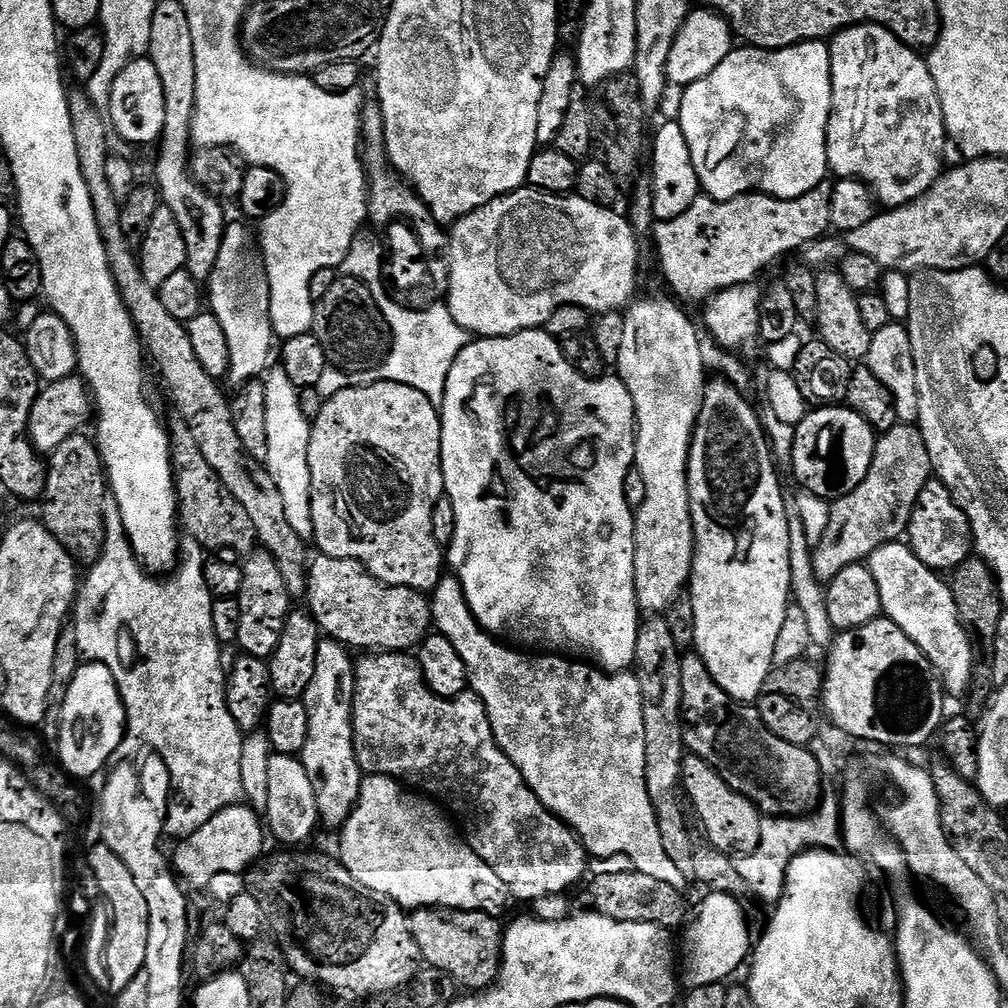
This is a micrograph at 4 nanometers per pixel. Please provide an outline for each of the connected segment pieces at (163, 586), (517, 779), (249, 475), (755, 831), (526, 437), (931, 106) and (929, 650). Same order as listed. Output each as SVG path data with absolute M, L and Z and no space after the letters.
M111 494L104 498L104 546L100 553L100 557L95 564L87 569L88 581L86 579L79 587L79 593L75 599L74 605L74 627L77 634L80 636L80 654L85 661L98 664L104 664L113 670L119 669L119 664L122 664L122 658L118 654L118 638L126 630L127 635L131 636L134 645L134 661L136 665L133 668L128 668L118 676L120 686L120 696L124 700L124 711L126 713L126 732L129 737L132 736L136 740L141 740L144 744L149 744L158 755L164 759L164 764L168 767L168 776L172 779L172 801L168 804L168 812L163 817L165 833L170 837L183 838L194 834L200 826L204 826L210 818L218 814L220 810L232 805L239 805L245 799L242 775L241 775L241 759L242 746L245 733L241 732L240 727L234 722L234 718L230 718L230 710L228 703L224 697L224 686L226 683L226 660L220 657L222 645L220 640L214 634L214 618L212 617L212 601L214 599L212 592L206 586L206 578L204 577L204 561L206 559L205 549L201 548L198 541L191 538L183 541L182 551L178 556L178 563L174 571L167 578L157 578L155 575L149 574L144 565L136 559L136 554L133 552L126 530L122 526L122 514L118 510L118 502Z
M377 651L361 656L364 657L355 661L356 689L352 703L352 737L361 773L390 776L435 798L441 805L451 804L464 819L462 832L467 844L506 882L515 899L517 896L534 902L543 896L559 896L586 876L590 856L579 836L545 808L514 762L498 746L486 706L475 692L469 690L451 698L434 694L424 681L419 659L408 652Z
M84 90L69 91L68 109L70 122L74 126L74 146L78 146L78 166L82 166L82 178L86 178L86 190L90 190L90 202L94 206L94 218L102 234L110 274L140 334L140 340L144 343L151 367L152 364L156 367L169 398L176 403L176 408L180 411L177 412L179 419L184 420L186 426L190 426L190 434L194 434L198 450L202 450L202 455L205 456L206 462L210 462L214 474L222 478L222 486L226 486L226 490L230 490L230 494L234 494L234 498L238 498L240 505L246 509L246 514L250 514L250 522L254 522L259 547L269 552L274 562L278 562L278 570L282 570L282 582L286 582L289 597L307 597L309 545L298 534L294 534L294 529L286 518L282 493L279 492L278 486L274 486L274 478L270 478L267 467L261 461L250 458L250 454L246 454L246 446L242 446L242 438L238 438L238 430L234 430L229 397L224 397L224 392L220 389L221 381L202 370L202 362L198 362L194 354L194 346L190 342L185 321L174 318L166 311L166 306L162 306L159 291L150 286L150 282L146 282L146 274L142 274L140 257L134 251L133 245L128 243L126 234L122 234L121 201L114 198L114 190L110 190L110 182L106 179L106 158L110 155L110 128L105 115Z
M691 754L684 757L680 782L687 803L690 808L692 803L692 808L704 827L701 828L703 835L707 836L711 844L718 846L718 850L735 854L737 857L755 851L760 844L764 824L762 813L756 805L735 792L706 761Z
M527 328L525 332L515 332L509 336L476 338L458 354L448 375L440 412L440 429L444 490L450 502L454 502L456 519L454 538L446 552L446 564L459 580L466 594L468 609L481 628L528 650L583 658L609 674L629 671L636 663L638 630L642 623L634 586L636 518L624 493L626 474L636 462L636 411L634 398L630 398L630 390L626 390L619 375L605 374L599 380L586 378L579 367L566 358L560 348L560 340L546 330Z
M856 24L852 28L843 28L830 40L832 53L832 109L828 119L828 166L831 175L836 178L860 180L872 189L872 195L885 209L901 208L911 200L917 200L936 185L945 171L944 147L949 147L948 132L944 129L942 102L938 98L938 90L934 86L934 78L930 78L927 59L917 49L909 48L898 37L880 24Z
M904 542L883 544L874 550L866 563L874 574L874 582L878 582L880 606L887 619L893 620L902 634L926 654L928 661L936 667L949 697L960 696L963 692L965 695L972 682L972 644L960 624L951 587L945 581L943 584L940 581L943 579L925 566Z

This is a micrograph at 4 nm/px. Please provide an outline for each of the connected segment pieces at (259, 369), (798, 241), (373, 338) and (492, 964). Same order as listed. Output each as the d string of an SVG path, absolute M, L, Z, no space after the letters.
M229 223L225 227L215 271L218 280L220 276L220 288L224 291L222 323L226 330L226 346L230 346L227 379L233 380L236 386L263 377L269 371L268 355L274 345L270 318L270 282L257 241L253 233L252 236L248 233L249 225L244 224Z
M828 182L819 184L814 190L793 200L779 200L776 196L766 196L762 192L749 192L748 195L733 200L715 200L701 194L696 197L690 210L678 214L678 218L661 220L655 225L654 237L656 236L656 252L660 255L660 268L681 301L704 302L724 288L753 283L763 268L770 267L787 252L792 252L795 248L796 251L803 249L812 240L819 240L832 228L831 197L832 184Z
M341 275L334 282L334 286L330 286L330 290L326 290L326 294L322 294L322 298L316 301L316 313L311 333L321 343L329 365L347 372L367 373L374 370L388 357L388 352L392 349L392 331L387 318L384 317L380 309L377 293L366 287L361 280L355 280L345 275Z
M418 908L411 913L412 937L420 948L425 965L437 968L445 977L457 980L464 990L483 990L495 984L504 955L504 928L497 917L485 912L462 912L459 910L437 910Z

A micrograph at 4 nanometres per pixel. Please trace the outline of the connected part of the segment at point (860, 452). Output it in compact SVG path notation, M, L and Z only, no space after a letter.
M816 406L809 411L807 416L802 418L800 424L795 425L796 437L794 438L794 446L792 447L792 462L790 465L790 471L796 475L796 480L803 486L806 492L810 495L816 495L820 499L826 501L834 501L838 498L842 498L846 494L850 494L850 490L854 490L854 486L858 486L866 478L866 474L870 470L870 462L874 458L874 450L876 449L876 442L878 439L878 433L869 426L866 422L866 418L862 418L852 408L847 406Z

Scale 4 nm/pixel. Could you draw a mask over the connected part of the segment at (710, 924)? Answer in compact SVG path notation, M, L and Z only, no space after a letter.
M709 891L708 900L700 904L700 916L693 915L690 920L692 933L682 944L682 984L685 989L697 988L698 986L710 986L717 982L727 981L731 972L740 968L740 963L747 961L750 956L750 940L748 944L748 916L740 909L739 899L727 896L725 892Z

